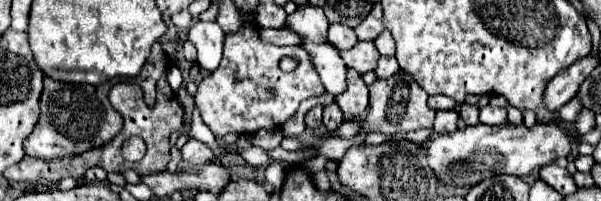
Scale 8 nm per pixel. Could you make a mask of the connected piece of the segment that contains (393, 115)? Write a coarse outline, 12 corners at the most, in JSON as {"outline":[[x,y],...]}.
{"outline":[[406,71],[370,85],[370,111],[352,139],[432,127],[428,93]]}

